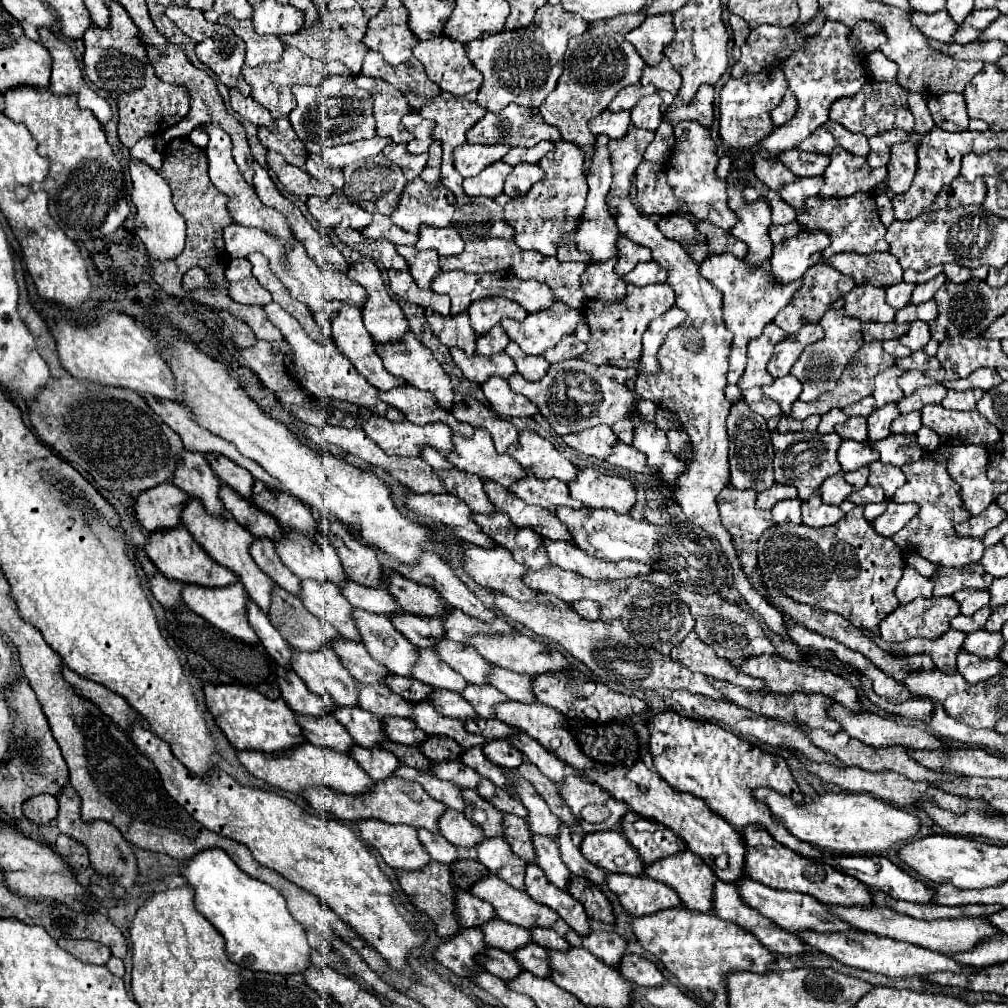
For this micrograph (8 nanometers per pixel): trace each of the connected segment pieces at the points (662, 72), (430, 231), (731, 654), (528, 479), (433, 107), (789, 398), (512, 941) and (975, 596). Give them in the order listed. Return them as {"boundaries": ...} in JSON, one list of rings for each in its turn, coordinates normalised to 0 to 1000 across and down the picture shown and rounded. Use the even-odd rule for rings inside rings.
{"boundaries":[[[[658,58],[656,63],[650,67],[646,67],[646,65],[638,67],[636,83],[638,85],[648,83],[652,89],[662,89],[666,93],[672,93],[672,89],[676,87],[676,73],[672,69],[668,69],[668,65],[662,58]]],[[[418,224],[414,246],[430,246],[436,250],[436,254],[449,254],[459,248],[461,240],[457,238],[455,230],[449,224],[443,226],[430,226],[430,224]]],[[[648,567],[644,569],[644,573],[638,573],[638,575],[644,575],[646,579],[652,579],[652,581],[660,581],[664,585],[668,585],[686,605],[688,613],[689,613],[689,629],[703,641],[707,641],[707,645],[719,653],[719,655],[727,655],[727,657],[735,657],[737,653],[741,651],[753,651],[753,649],[769,649],[769,643],[765,639],[765,635],[757,629],[751,613],[733,603],[731,599],[725,599],[721,595],[717,595],[715,591],[711,589],[705,589],[705,591],[697,591],[697,589],[689,589],[689,587],[684,587],[684,585],[678,585],[676,581],[670,581],[670,577],[662,571],[662,569],[654,569],[654,567]]],[[[523,470],[521,474],[509,478],[505,486],[517,494],[521,500],[537,502],[543,506],[549,506],[551,502],[564,502],[564,504],[576,504],[578,500],[568,496],[563,480],[557,476],[535,476],[529,470]]],[[[436,95],[436,97],[430,97],[430,99],[424,99],[418,109],[416,109],[418,115],[422,117],[430,117],[434,121],[432,129],[430,129],[430,137],[432,139],[438,139],[439,141],[439,165],[438,165],[438,181],[453,194],[453,196],[459,196],[463,198],[459,187],[457,187],[457,173],[453,173],[453,169],[449,169],[449,149],[453,145],[457,145],[461,141],[461,131],[471,123],[475,121],[479,115],[481,115],[481,107],[479,105],[473,105],[471,101],[465,101],[461,97],[445,97],[445,95]]],[[[785,371],[783,373],[777,373],[777,375],[769,375],[765,383],[759,383],[757,385],[757,391],[763,393],[765,397],[773,399],[775,405],[777,405],[777,409],[783,411],[787,399],[795,391],[795,379],[789,373],[785,373]]],[[[489,911],[483,917],[479,917],[477,923],[479,923],[481,935],[485,938],[507,944],[507,946],[509,946],[509,942],[517,942],[517,938],[527,937],[525,923],[521,923],[517,919],[503,917],[503,915],[495,913],[495,911]]],[[[953,585],[953,587],[947,587],[945,593],[951,597],[953,609],[957,609],[957,611],[967,609],[971,603],[981,599],[981,587],[979,585]]]]}

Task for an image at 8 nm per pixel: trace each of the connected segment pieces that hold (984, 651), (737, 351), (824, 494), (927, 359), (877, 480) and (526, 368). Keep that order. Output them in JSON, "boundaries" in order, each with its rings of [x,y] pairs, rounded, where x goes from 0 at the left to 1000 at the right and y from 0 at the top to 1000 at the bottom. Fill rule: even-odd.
{"boundaries":[[[[969,625],[959,629],[955,643],[957,647],[969,649],[969,651],[977,651],[977,653],[989,653],[991,645],[995,643],[997,635],[993,629],[983,629],[979,625]]],[[[709,252],[707,256],[701,256],[695,264],[695,274],[699,274],[711,288],[717,290],[717,319],[727,329],[727,343],[723,351],[723,371],[721,371],[721,385],[719,393],[723,399],[729,399],[735,395],[735,387],[731,385],[731,377],[735,375],[739,367],[741,357],[741,339],[755,331],[755,327],[767,319],[771,310],[775,310],[791,290],[791,284],[795,284],[795,278],[781,280],[779,284],[771,284],[767,276],[763,276],[763,260],[755,264],[755,268],[743,268],[739,264],[739,256],[727,256],[727,252]]],[[[828,470],[826,474],[820,474],[816,480],[814,480],[814,496],[818,500],[824,500],[824,502],[832,502],[842,490],[844,490],[844,482],[838,478],[836,470]]],[[[906,349],[902,355],[890,355],[888,363],[894,363],[896,367],[912,367],[912,369],[934,365],[930,355],[924,355],[924,353],[916,351],[916,349]]],[[[866,458],[862,466],[864,466],[862,480],[864,482],[874,482],[878,486],[878,494],[880,496],[884,496],[886,490],[888,490],[888,486],[898,480],[898,472],[896,472],[894,464],[878,462],[874,458]]],[[[505,339],[501,349],[509,355],[509,359],[513,363],[513,369],[523,377],[529,377],[529,379],[537,377],[541,373],[543,365],[545,365],[545,361],[541,359],[539,353],[525,353],[511,339]]]]}

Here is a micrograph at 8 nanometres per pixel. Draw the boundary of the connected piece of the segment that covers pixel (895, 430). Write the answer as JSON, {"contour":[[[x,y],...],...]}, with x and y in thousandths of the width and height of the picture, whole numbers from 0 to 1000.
{"contour":[[[902,409],[892,411],[884,421],[884,431],[908,431],[914,425],[914,411]]]}

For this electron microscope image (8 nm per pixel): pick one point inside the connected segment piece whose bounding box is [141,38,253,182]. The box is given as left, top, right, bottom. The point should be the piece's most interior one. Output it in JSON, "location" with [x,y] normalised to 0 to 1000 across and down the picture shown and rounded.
{"location":[171,64]}

